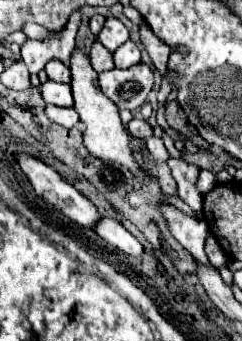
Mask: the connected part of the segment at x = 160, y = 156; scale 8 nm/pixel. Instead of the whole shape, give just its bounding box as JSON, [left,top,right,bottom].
[145,136,169,162]

